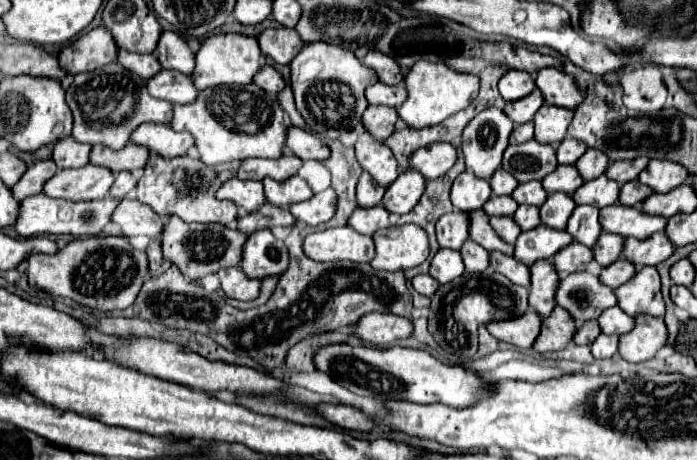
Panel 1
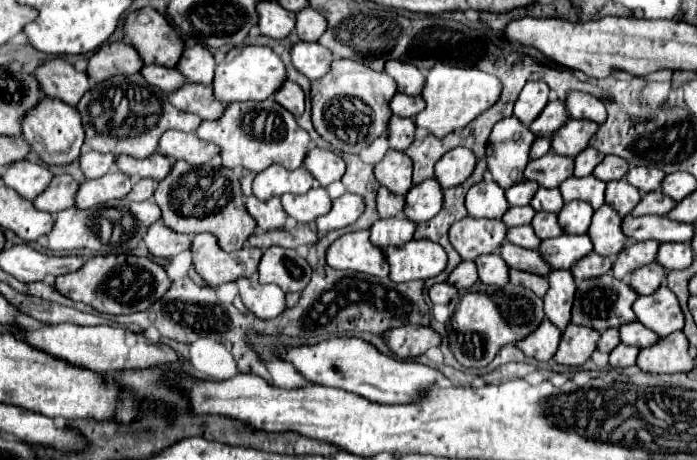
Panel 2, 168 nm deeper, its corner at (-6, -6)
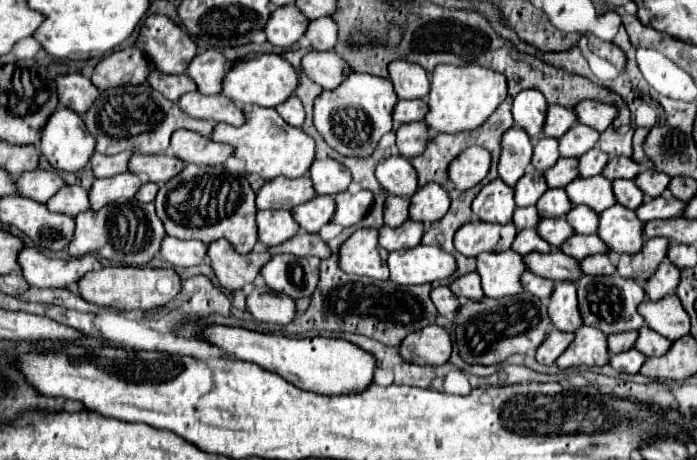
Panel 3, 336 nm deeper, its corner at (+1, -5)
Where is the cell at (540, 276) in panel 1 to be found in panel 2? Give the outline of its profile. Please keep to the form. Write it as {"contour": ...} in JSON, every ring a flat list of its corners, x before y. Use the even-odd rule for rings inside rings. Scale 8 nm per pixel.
{"contour":[[553,270,549,274,549,292,545,294,545,314,561,330,571,322,571,306,575,300,575,280,569,270]]}

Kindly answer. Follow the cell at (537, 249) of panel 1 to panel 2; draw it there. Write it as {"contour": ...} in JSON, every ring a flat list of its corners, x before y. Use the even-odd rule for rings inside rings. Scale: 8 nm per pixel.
{"contour":[[563,234,559,238,543,240,539,252,545,256,545,260,549,260,549,264,553,264,553,268,569,270,577,260,593,252,593,244,587,234,583,236]]}

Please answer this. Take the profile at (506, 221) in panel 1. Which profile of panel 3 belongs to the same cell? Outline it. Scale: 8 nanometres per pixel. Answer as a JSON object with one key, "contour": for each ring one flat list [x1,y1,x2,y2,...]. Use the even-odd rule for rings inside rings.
{"contour":[[526,229,526,231,518,231,518,235,514,237,512,249,518,251,520,255,528,255,532,251,540,251,540,253,550,253,552,247,540,239,540,235,536,233,536,229]]}

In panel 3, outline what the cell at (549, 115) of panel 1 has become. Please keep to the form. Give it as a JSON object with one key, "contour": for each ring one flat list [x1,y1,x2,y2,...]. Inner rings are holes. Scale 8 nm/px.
{"contour":[[574,123,574,127,570,127,570,131,566,131,566,135,562,135,562,139,558,139,560,155,562,157,580,157,596,145,598,137,600,137,600,133,594,131,592,127]]}

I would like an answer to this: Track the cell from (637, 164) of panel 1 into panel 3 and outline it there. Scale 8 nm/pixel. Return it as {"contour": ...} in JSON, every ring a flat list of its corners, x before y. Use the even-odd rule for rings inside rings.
{"contour":[[640,171,638,173,638,179,634,179,638,183,638,187,644,191,644,195,648,199,652,197,660,197,662,193,666,193,666,187,668,187,668,181,670,177,668,175,662,175,660,171]]}

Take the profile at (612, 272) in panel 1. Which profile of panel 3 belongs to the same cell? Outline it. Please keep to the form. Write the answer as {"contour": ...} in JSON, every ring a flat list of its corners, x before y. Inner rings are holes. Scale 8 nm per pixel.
{"contour":[[664,259,658,265,658,271,654,271,654,275,644,283,646,297,650,301,658,301,664,295,672,295,678,281,680,281,680,269,674,267,668,259]]}

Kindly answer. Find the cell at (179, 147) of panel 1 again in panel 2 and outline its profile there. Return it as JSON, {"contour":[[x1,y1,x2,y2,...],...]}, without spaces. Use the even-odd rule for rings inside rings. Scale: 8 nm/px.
{"contour":[[169,130,165,136,161,136,159,152,171,160,185,160,193,166,203,166,219,154,219,146,199,140,197,134]]}

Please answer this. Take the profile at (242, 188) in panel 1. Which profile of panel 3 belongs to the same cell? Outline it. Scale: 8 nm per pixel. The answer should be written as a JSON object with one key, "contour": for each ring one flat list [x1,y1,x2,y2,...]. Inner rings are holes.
{"contour":[[256,211,258,239,264,245,278,245,298,233,298,223,292,221,290,211]]}

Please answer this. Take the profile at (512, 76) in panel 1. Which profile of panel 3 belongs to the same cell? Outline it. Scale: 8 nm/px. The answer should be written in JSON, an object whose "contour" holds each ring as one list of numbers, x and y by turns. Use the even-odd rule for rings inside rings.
{"contour":[[534,89,520,91,514,99,514,105,512,105,514,123,518,127,522,127,530,137,534,137,542,131,546,107,548,107,546,97,540,91,534,91]]}

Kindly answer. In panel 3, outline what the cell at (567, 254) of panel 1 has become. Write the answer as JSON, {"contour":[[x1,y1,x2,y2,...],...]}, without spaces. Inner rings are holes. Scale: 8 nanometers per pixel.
{"contour":[[592,255,580,261,582,273,586,275,612,275,616,271,616,267,610,263,608,255]]}

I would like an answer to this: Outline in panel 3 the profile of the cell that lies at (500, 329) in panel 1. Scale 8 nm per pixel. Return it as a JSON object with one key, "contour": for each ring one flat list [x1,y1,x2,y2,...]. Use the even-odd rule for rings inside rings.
{"contour":[[550,329,550,335,546,335,546,339,542,341,542,347,536,349,536,361,542,365,552,365,572,343,572,339,574,339,574,333,562,333,558,329]]}

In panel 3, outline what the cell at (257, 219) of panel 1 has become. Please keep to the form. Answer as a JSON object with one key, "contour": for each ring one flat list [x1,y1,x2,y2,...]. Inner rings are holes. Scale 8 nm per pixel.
{"contour":[[298,233,298,235,294,235,294,239,288,239,286,243,280,243,278,247,266,247,266,251,270,255,274,255,274,253,292,253,292,255,298,255,298,257,316,255,320,259,330,255,328,245,316,233]]}

